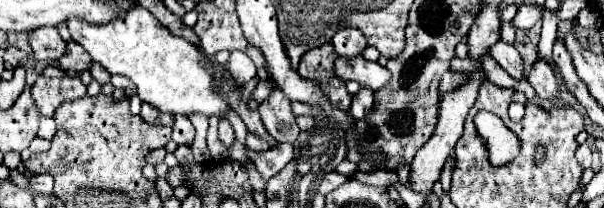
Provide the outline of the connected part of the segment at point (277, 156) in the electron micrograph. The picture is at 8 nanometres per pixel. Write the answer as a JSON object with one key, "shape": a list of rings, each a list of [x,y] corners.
{"shape":[[[280,143],[274,149],[269,149],[261,154],[246,148],[251,162],[256,165],[256,169],[260,171],[264,181],[274,177],[292,159],[292,145],[290,143]]]}

